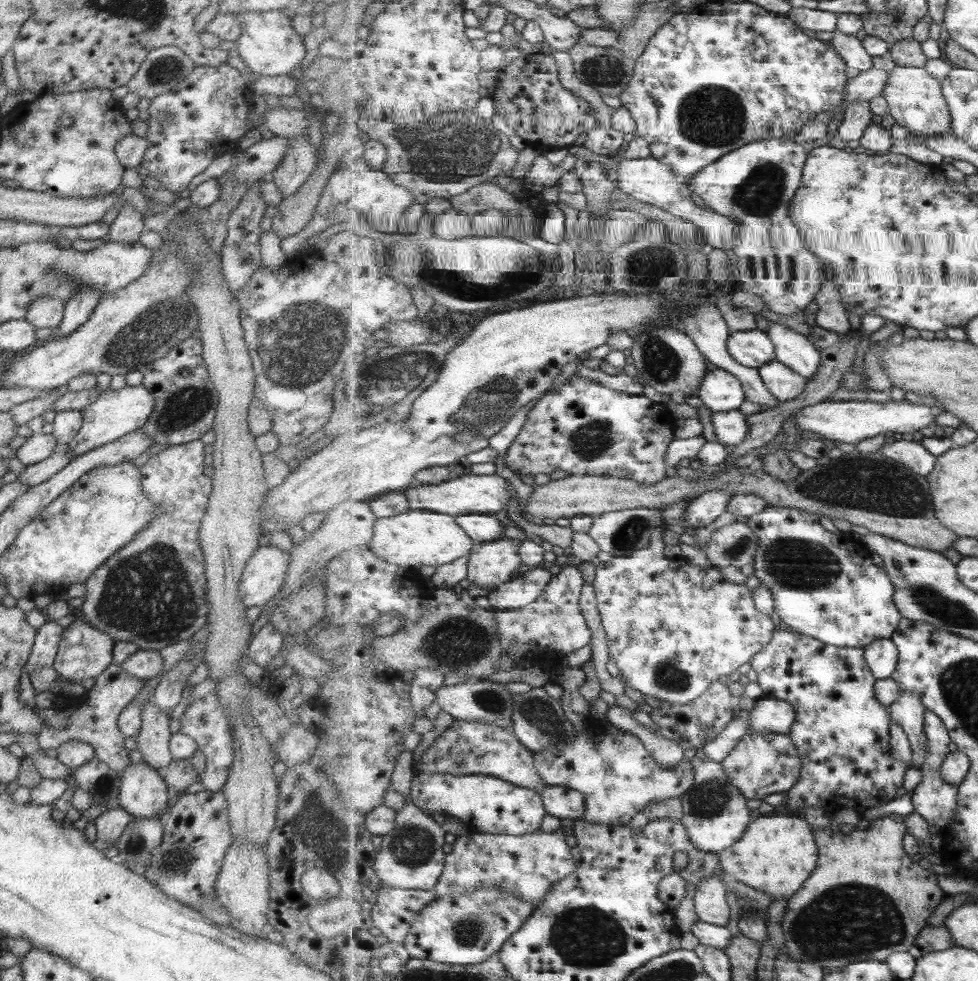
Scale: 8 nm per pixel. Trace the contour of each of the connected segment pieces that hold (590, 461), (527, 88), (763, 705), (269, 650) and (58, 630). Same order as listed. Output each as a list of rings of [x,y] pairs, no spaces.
[[[573,374],[528,412],[504,464],[521,478],[564,470],[569,475],[628,478],[647,486],[668,475],[666,452],[675,440],[676,421],[663,402],[622,393]]]
[[[520,54],[508,68],[500,70],[497,77],[492,97],[495,113],[501,115],[525,143],[569,148],[581,134],[600,126],[593,105],[563,86],[552,54]]]
[[[760,698],[754,701],[749,715],[749,732],[756,734],[785,734],[791,732],[794,726],[796,712],[793,704],[787,701]]]
[[[266,623],[250,640],[246,650],[247,657],[263,669],[278,656],[284,637],[270,623]]]
[[[47,620],[43,626],[37,629],[34,644],[28,660],[24,664],[24,668],[29,674],[34,670],[53,665],[62,634],[63,629],[54,621]]]

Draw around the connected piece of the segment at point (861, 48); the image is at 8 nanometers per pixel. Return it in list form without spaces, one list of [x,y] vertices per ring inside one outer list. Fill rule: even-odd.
[[[834,32],[831,43],[842,53],[846,64],[851,68],[857,68],[860,72],[865,72],[874,67],[873,55],[865,48],[863,41],[853,35]]]

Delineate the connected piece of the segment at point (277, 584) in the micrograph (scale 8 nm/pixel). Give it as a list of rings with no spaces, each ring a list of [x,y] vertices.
[[[273,545],[258,546],[253,551],[253,554],[247,559],[239,581],[238,596],[246,608],[250,606],[262,608],[277,592],[280,592],[287,574],[289,559],[288,551],[280,550]]]

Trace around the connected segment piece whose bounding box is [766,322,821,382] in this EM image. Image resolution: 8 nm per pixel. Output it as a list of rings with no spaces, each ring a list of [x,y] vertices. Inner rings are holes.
[[[772,322],[766,331],[775,343],[776,359],[809,382],[821,366],[821,350],[809,342],[804,334],[785,324]]]

